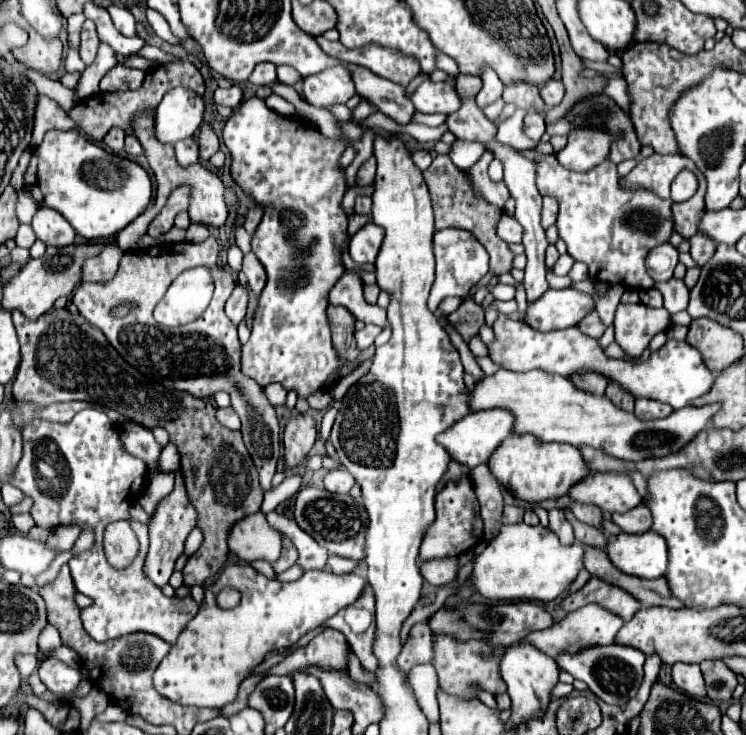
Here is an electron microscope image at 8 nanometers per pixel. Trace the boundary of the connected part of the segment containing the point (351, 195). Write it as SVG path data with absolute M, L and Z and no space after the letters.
M355 186L349 188L342 200L342 208L344 208L346 214L350 215L353 213L354 201L358 195L370 196L372 192L374 192L374 188L372 188L372 186L367 186L367 187Z

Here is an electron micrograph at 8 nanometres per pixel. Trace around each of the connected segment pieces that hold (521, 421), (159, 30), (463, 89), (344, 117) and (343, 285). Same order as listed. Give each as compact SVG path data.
M498 370L492 376L476 380L474 390L468 392L470 412L504 408L514 416L514 434L532 434L542 442L564 442L564 444L588 444L592 448L602 448L614 458L640 462L646 458L660 458L674 454L686 446L698 432L710 426L710 418L718 404L694 408L686 406L674 410L668 418L640 422L634 414L624 412L610 404L606 398L594 398L578 390L568 378L558 374L546 374L542 370L530 370L524 374Z
M148 8L148 10L146 10L146 18L148 18L150 26L154 28L154 32L156 32L164 42L168 42L168 44L180 44L180 40L170 32L168 22L166 22L166 20L156 12L156 10Z
M458 74L456 76L456 92L460 94L460 98L474 98L482 88L482 80L478 76L464 76Z
M335 104L327 108L339 120L344 122L352 122L352 112L345 104Z
M346 272L330 290L330 304L344 306L352 312L352 316L364 324L376 324L380 328L388 328L386 310L376 312L376 306L370 306L362 296L364 282L358 274Z

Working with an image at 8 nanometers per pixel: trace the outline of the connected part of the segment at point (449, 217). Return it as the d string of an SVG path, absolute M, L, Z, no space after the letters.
M438 154L432 160L430 168L424 170L424 180L426 180L430 196L432 196L432 206L434 206L434 216L436 216L436 230L464 228L464 230L472 232L478 238L478 242L482 242L482 246L490 254L490 270L494 274L510 272L514 254L512 254L512 250L508 250L508 244L502 238L498 238L498 234L496 234L498 220L502 218L504 212L500 208L496 208L494 204L486 202L482 196L478 198L468 174L464 170L456 168L446 154Z

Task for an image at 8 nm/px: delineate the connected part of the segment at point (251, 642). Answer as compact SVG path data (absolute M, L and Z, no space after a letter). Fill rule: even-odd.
M228 564L218 580L204 590L204 602L192 622L186 624L170 652L154 672L154 688L182 706L222 708L234 702L240 682L252 668L264 662L268 652L292 646L306 632L322 626L338 610L354 604L366 580L356 574L338 576L330 570L304 572L294 582L278 582L258 574L248 564ZM222 586L240 590L242 602L232 610L220 610L214 602Z

